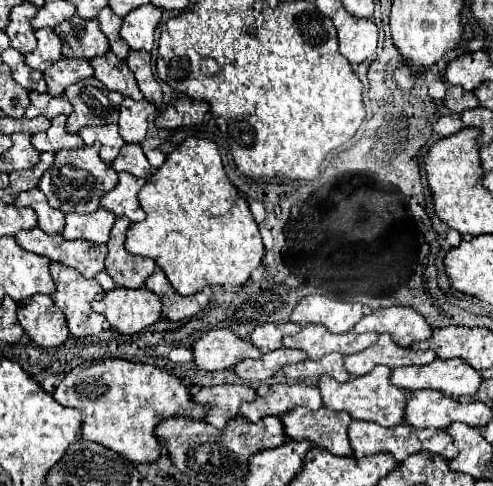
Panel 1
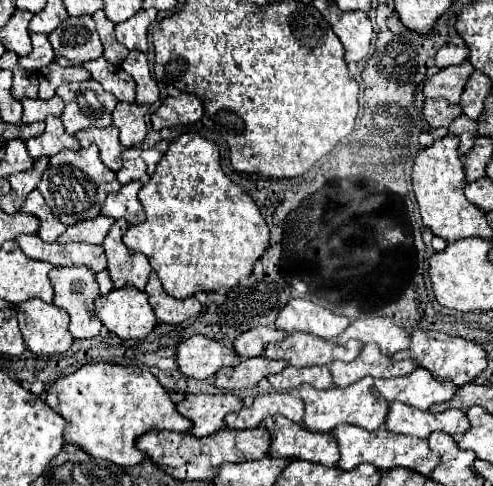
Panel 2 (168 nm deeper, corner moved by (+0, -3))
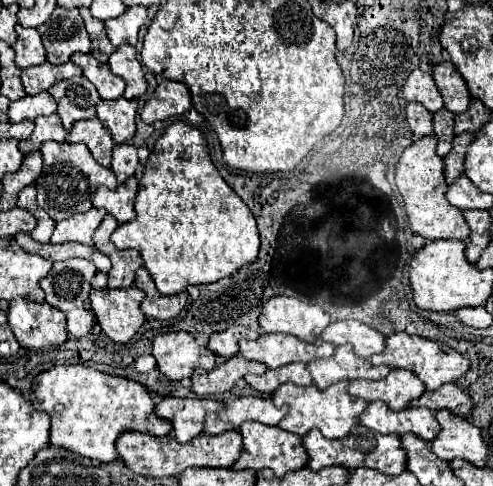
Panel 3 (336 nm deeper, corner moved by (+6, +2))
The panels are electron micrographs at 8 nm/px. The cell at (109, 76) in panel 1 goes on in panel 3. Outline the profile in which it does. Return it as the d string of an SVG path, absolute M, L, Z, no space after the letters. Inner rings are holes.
M77 53L71 57L71 61L83 69L83 77L87 77L95 85L101 99L113 101L113 99L123 95L125 81L119 77L113 77L107 63L93 59L91 53Z

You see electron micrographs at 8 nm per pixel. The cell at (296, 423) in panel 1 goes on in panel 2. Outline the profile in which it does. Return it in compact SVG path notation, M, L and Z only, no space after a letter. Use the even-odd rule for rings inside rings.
M269 416L267 420L261 422L269 432L271 432L271 448L269 448L269 456L273 458L299 458L299 460L311 460L323 466L335 466L339 462L339 446L335 444L335 436L331 436L331 432L311 432L307 428L303 428L303 424L291 422L283 416Z

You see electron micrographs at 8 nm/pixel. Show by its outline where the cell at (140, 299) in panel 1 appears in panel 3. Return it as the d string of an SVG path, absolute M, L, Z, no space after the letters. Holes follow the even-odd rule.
M137 287L93 289L89 299L101 331L115 343L129 343L145 321L145 315L139 309L143 291Z

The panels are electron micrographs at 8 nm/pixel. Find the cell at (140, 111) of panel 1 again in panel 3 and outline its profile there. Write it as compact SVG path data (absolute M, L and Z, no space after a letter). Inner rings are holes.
M119 97L115 101L101 101L97 105L97 117L105 129L109 129L115 143L129 143L135 135L137 99Z

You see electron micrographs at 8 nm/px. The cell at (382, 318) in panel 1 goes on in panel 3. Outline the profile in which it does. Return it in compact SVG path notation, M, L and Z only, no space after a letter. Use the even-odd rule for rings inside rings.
M349 319L349 321L335 321L331 323L313 343L321 345L321 343L333 343L333 345L343 345L349 343L353 345L353 353L361 355L363 359L369 359L375 353L381 353L385 349L385 337L375 331L373 327Z

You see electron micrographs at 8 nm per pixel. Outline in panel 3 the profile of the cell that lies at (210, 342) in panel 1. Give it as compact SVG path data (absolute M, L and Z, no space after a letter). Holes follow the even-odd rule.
M167 333L157 335L151 343L151 355L157 361L157 369L171 381L181 381L191 377L195 367L213 369L215 367L215 353L207 347L195 343L189 333Z

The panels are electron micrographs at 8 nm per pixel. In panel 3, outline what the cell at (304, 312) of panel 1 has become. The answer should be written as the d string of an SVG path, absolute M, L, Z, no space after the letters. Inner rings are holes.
M287 295L271 297L259 315L263 333L287 333L307 343L315 341L329 323L331 317L321 307Z

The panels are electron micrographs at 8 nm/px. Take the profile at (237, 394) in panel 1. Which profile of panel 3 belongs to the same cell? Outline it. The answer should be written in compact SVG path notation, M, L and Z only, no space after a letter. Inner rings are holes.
M165 397L155 405L159 419L167 419L173 425L173 437L179 443L187 443L193 437L201 435L203 421L207 413L217 413L223 409L223 403L209 397Z

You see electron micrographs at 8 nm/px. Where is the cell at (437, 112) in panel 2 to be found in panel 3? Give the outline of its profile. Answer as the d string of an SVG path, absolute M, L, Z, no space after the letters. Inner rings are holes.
M413 101L413 103L407 105L405 111L407 111L407 125L411 127L411 131L417 137L433 133L433 123L431 123L433 113L429 113L425 107L421 107L421 103Z

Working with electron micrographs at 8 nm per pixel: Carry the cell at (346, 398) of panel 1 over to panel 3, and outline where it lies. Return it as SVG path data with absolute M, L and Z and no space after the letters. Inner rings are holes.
M341 381L341 383L327 387L325 391L321 391L313 385L309 385L309 387L299 387L299 385L293 385L293 383L281 385L271 395L275 407L287 405L287 415L281 419L279 427L289 431L289 433L295 433L299 437L303 437L305 431L309 431L313 427L317 427L323 433L323 437L327 437L327 439L345 437L357 425L361 411L365 411L365 407L367 407L367 401L351 399L351 395L347 395L347 385L349 385L349 381Z

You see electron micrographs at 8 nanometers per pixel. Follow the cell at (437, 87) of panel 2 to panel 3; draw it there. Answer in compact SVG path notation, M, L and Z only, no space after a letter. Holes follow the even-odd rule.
M421 69L411 71L407 83L403 85L403 97L407 101L417 101L423 107L429 107L429 113L437 113L439 109L443 109L443 99L429 71L421 71Z

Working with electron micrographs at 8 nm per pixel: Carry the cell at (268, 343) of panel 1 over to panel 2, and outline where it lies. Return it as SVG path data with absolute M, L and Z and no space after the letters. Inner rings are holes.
M247 330L243 332L235 342L233 342L237 354L245 356L245 358L253 358L253 356L261 356L263 348L267 346L261 336L257 334L257 330Z

